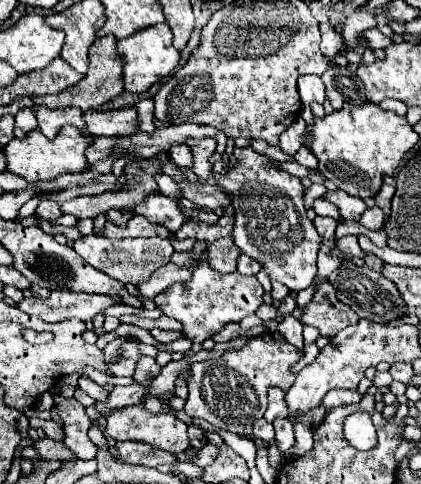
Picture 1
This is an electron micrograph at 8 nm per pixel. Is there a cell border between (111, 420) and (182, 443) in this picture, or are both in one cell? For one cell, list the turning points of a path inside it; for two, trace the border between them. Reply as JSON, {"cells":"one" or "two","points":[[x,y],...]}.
{"cells":"one","points":[[180,440]]}

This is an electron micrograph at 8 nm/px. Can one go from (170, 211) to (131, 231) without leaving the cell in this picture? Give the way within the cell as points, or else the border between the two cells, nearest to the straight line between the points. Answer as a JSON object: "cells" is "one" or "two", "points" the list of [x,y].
{"cells":"two","points":[[134,213],[146,216],[146,218],[150,220],[151,223],[162,224],[163,227],[166,227],[173,233]]}

